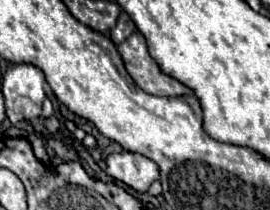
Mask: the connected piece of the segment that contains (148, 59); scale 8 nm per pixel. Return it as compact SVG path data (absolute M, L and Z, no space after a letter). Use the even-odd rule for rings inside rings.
M135 31L129 39L125 39L117 49L125 61L127 73L133 77L137 87L145 89L151 95L165 95L165 97L191 95L189 87L185 87L177 79L161 71L159 63L149 55L145 37L139 31Z

